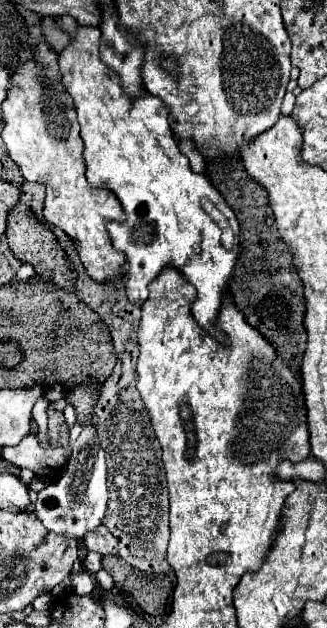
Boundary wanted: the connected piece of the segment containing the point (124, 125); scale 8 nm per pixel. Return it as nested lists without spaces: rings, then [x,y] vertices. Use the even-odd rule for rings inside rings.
[[[72,16],[58,18],[58,24],[62,24],[74,40],[60,52],[58,64],[64,86],[74,98],[82,128],[86,178],[96,188],[112,190],[126,214],[124,222],[106,224],[112,246],[126,256],[126,274],[122,276],[124,290],[136,290],[140,294],[138,304],[144,304],[148,284],[156,280],[164,268],[180,270],[184,280],[196,288],[196,298],[190,304],[194,320],[214,340],[228,346],[228,336],[218,328],[216,320],[240,256],[240,226],[234,210],[230,210],[208,176],[192,172],[188,158],[178,152],[178,144],[166,120],[166,104],[148,92],[138,100],[130,100],[130,96],[122,92],[118,76],[98,58],[100,30],[80,26]],[[204,200],[210,202],[206,210]]]

